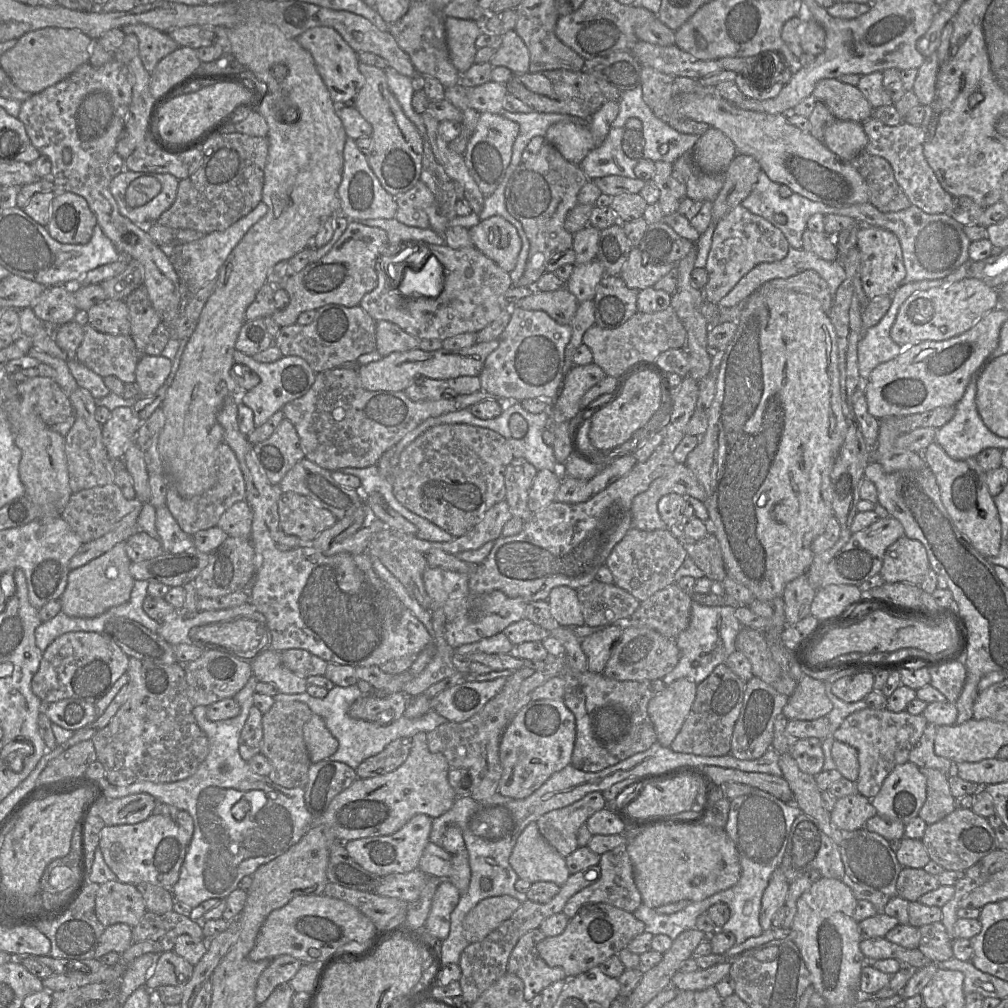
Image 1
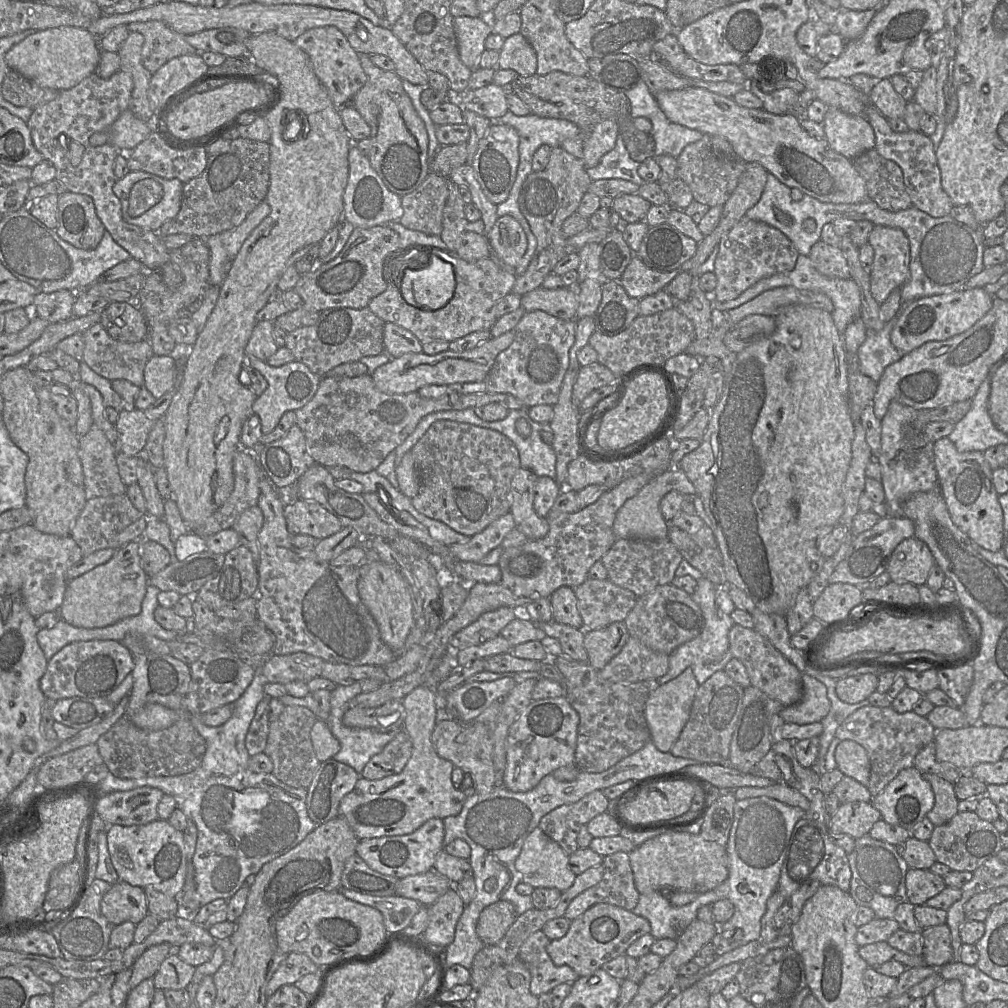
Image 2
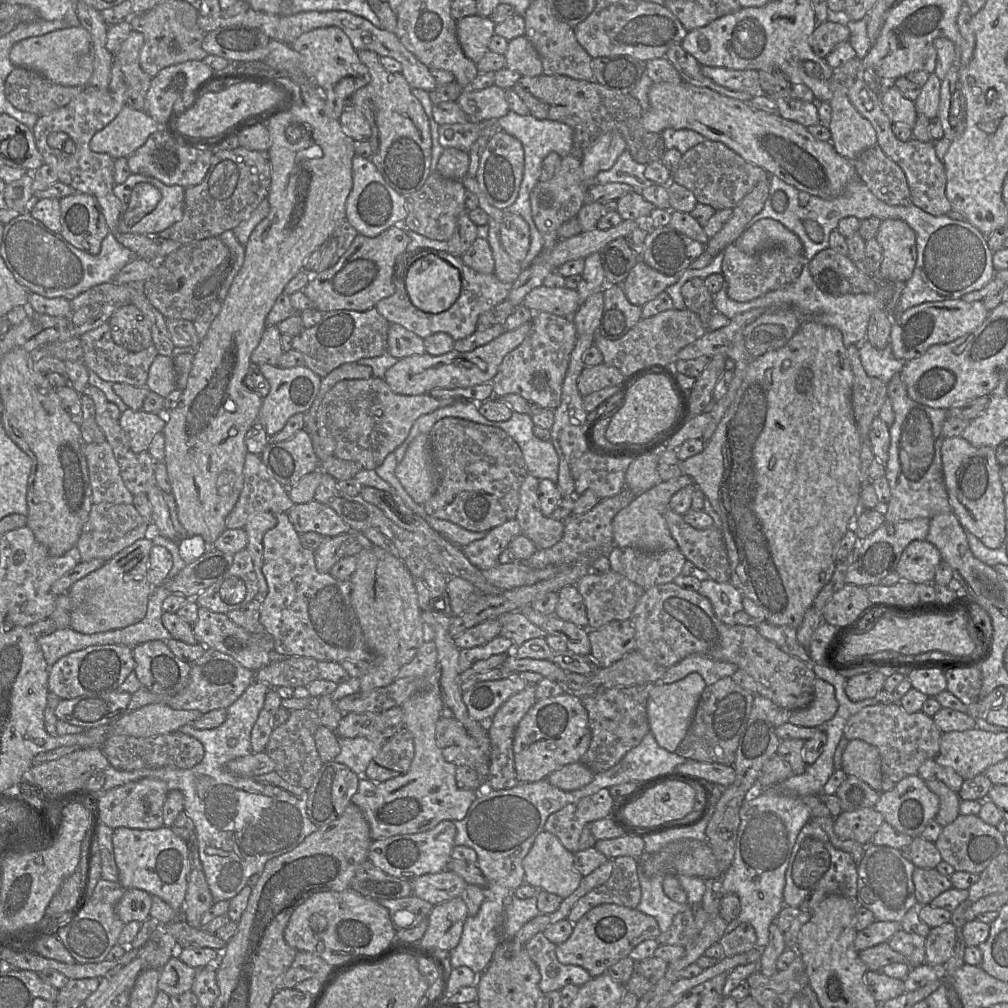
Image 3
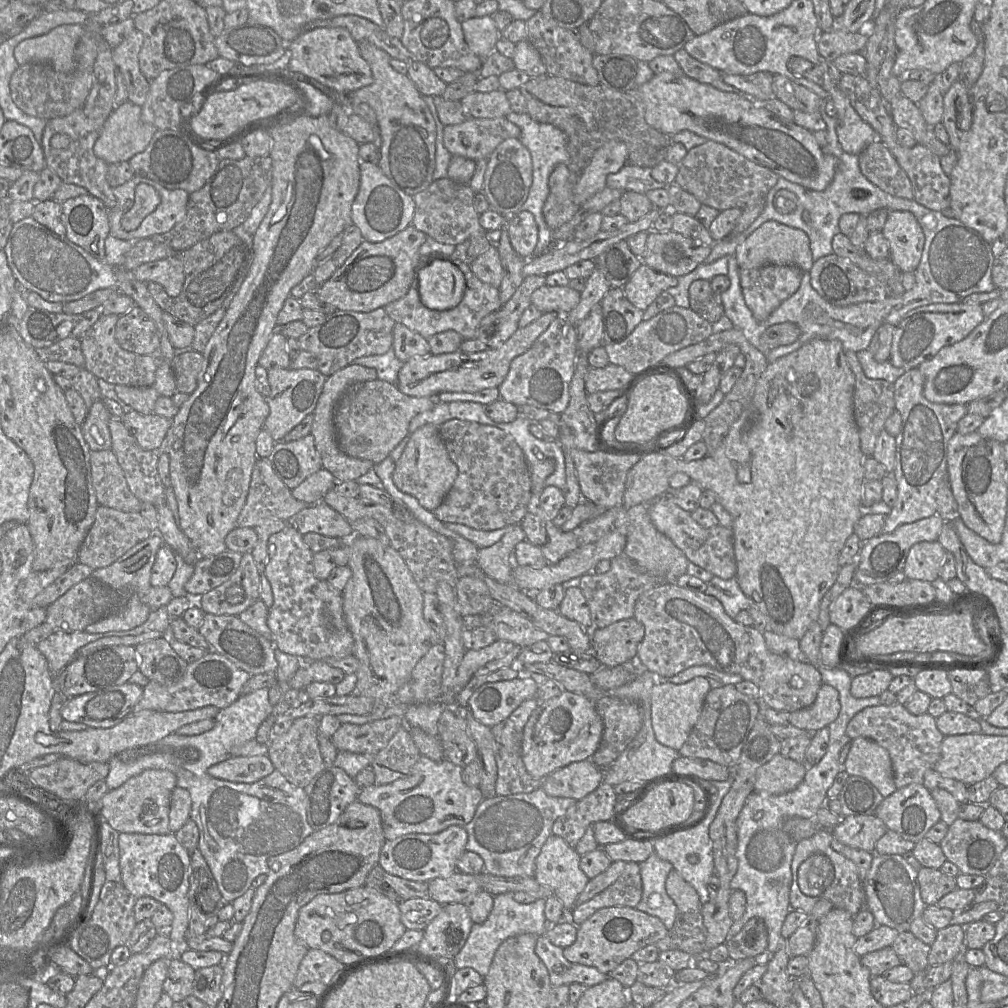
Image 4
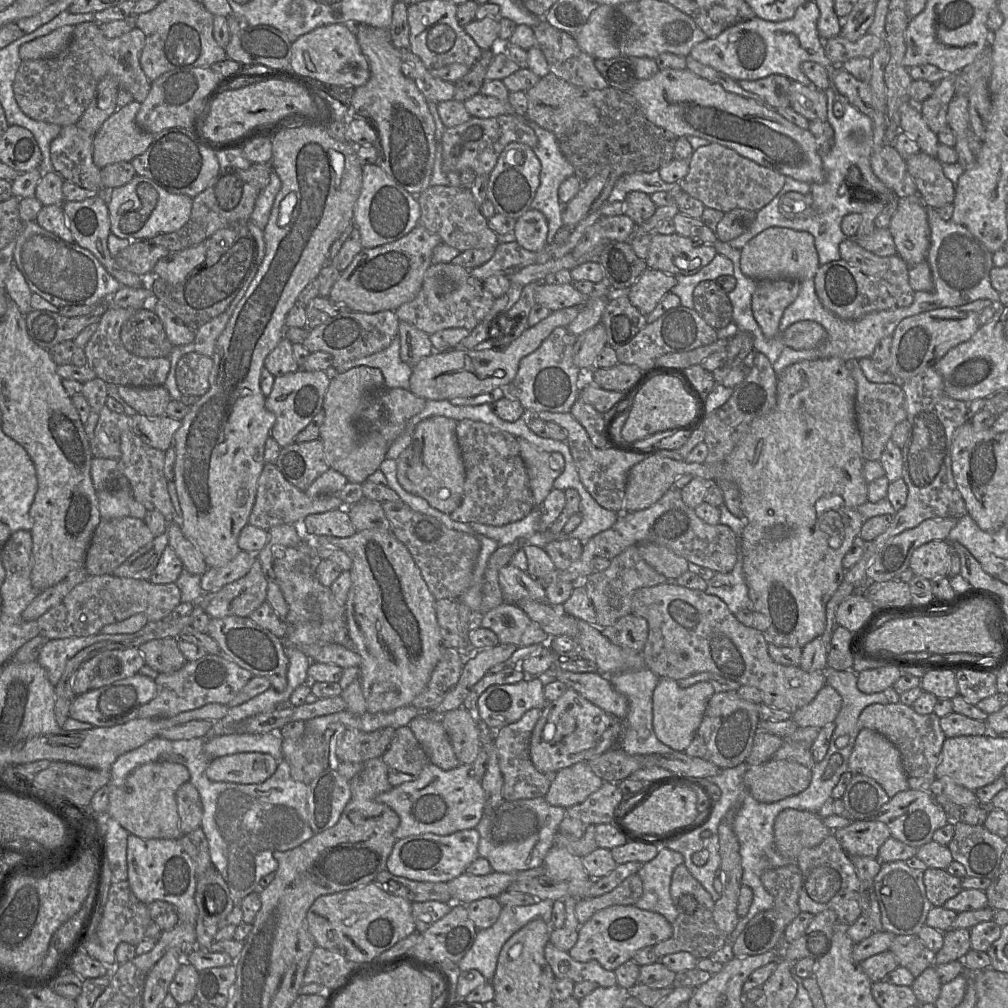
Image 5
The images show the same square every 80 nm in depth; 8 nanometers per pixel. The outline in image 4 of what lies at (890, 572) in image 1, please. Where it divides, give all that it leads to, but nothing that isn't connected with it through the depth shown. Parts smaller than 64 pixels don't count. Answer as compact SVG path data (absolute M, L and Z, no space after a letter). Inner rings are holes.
M938 541L918 542L910 548L902 571L908 580L931 583L939 577L946 552Z

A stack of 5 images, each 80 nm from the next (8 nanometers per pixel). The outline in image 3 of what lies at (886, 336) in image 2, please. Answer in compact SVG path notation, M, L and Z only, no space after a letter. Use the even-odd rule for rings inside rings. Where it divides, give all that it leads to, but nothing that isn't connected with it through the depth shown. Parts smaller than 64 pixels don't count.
M868 340L856 346L866 374L878 378L886 384L891 381L894 375L900 373L907 362L894 357L890 343L884 349L873 347Z

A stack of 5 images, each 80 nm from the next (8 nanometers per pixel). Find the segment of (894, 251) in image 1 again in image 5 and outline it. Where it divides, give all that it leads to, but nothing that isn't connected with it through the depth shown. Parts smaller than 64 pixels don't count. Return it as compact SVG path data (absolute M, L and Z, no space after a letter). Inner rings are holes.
M918 194L902 197L889 223L896 255L908 266L914 266L926 260L930 245L930 227L926 205Z

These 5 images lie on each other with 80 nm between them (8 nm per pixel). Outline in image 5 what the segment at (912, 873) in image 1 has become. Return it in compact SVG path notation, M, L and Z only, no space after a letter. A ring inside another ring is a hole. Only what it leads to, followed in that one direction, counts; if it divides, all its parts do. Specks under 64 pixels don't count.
M927 868L923 872L926 896L933 906L943 906L962 889L962 878L951 875L946 869Z

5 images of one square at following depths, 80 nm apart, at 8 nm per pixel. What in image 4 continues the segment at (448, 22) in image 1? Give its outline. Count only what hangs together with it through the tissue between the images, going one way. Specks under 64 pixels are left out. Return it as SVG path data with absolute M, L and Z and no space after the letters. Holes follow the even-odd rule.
M493 15L473 17L461 22L464 39L471 49L481 59L485 59L495 50L500 31L497 29Z

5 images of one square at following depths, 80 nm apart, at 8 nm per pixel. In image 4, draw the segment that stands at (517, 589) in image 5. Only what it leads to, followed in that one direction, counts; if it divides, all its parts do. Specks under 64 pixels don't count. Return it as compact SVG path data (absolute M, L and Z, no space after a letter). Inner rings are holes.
M520 524L503 529L507 529L507 532L498 542L479 548L477 563L486 575L497 582L514 586L513 568L510 566L509 557L514 553L515 546L526 540L526 536Z

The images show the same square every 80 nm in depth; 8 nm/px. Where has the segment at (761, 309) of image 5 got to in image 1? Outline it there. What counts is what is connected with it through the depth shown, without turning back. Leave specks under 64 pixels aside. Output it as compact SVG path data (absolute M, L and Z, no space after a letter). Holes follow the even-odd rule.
M742 204L730 210L718 223L706 263L709 276L703 289L707 301L719 304L736 284L755 266L784 259L791 246L784 233L761 216L751 213Z

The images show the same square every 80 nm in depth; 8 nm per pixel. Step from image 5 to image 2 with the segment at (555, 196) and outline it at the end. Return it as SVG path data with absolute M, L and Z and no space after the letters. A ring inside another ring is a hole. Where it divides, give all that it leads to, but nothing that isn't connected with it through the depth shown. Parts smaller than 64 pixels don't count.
M509 110L503 116L491 121L494 124L503 124L503 125L511 126L514 129L516 129L519 135L519 146L518 146L519 164L517 168L516 179L512 186L508 199L505 200L503 203L497 205L497 214L498 214L498 217L505 216L505 215L512 216L521 225L525 233L525 236L527 238L526 251L514 270L514 274L516 276L520 276L526 271L536 249L536 238L531 232L529 224L526 218L521 213L521 210L518 204L518 197L519 197L522 184L524 183L527 176L531 172L533 172L532 170L533 156L535 152L537 151L537 149L542 145L549 145L550 147L559 147L561 146L561 143L568 138L580 137L580 129L573 122L565 120L565 119L540 117L532 113L528 115L518 116L513 114Z

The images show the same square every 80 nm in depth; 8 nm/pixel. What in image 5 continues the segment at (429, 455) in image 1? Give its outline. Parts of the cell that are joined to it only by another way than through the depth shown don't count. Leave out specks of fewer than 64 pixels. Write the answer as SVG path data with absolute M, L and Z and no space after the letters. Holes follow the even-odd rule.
M467 419L458 421L456 435L466 478L462 502L449 514L451 519L492 526L524 519L534 509L534 501L518 439L490 424Z

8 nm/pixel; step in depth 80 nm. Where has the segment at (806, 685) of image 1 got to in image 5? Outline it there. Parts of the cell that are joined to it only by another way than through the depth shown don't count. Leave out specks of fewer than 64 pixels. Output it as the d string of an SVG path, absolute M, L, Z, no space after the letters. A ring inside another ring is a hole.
M825 684L816 697L807 705L797 709L791 719L797 727L823 727L835 721L842 706L842 698L830 685Z

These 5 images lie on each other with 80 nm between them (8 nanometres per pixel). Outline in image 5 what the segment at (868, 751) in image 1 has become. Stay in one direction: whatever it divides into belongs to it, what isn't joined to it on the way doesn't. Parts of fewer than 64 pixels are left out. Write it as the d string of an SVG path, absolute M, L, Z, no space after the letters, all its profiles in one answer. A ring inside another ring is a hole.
M898 703L871 704L863 709L858 718L859 729L868 728L885 736L899 750L909 787L930 792L936 777L946 736L940 726L940 717L934 712L918 714L912 707Z

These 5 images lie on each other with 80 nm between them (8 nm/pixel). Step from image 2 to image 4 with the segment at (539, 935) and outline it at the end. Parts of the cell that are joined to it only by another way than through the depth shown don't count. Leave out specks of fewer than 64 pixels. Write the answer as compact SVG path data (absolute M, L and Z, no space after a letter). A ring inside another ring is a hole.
M545 934L538 936L535 953L545 964L552 987L572 983L590 987L609 977L594 967L569 962L563 955L563 948L552 944Z

